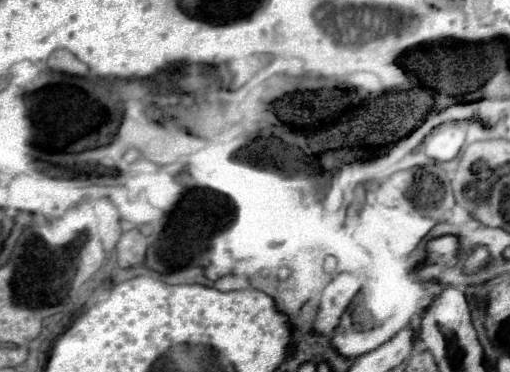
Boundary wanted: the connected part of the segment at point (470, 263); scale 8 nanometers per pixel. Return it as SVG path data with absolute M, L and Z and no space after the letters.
M479 247L479 249L475 249L473 255L465 261L465 271L467 271L467 273L475 273L475 271L477 271L479 267L483 267L487 261L489 261L489 253L487 253L487 249Z

